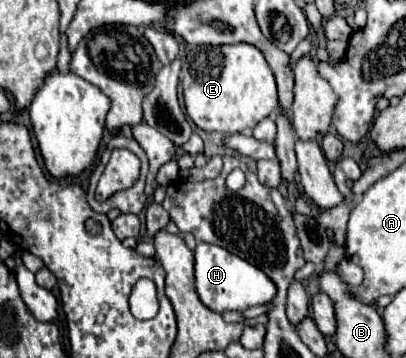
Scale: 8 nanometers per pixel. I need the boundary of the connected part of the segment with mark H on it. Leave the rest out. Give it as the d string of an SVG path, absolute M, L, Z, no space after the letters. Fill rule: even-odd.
M200 242L194 250L194 258L196 258L196 292L202 304L218 314L230 310L244 312L246 308L270 302L276 296L276 284L272 284L272 280L268 280L268 276L260 272L260 268L248 264L246 260L238 258L236 254L230 254L228 250L216 244Z

